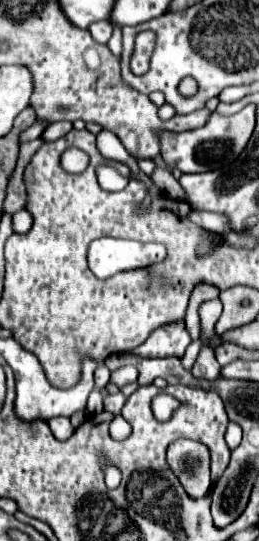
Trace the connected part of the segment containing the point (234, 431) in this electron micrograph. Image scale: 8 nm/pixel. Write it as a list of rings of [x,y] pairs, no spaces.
[[[230,423],[230,425],[228,425],[228,431],[226,431],[226,443],[228,443],[228,447],[230,447],[230,449],[236,449],[236,445],[240,443],[240,439],[242,439],[242,429],[240,429],[240,425]]]

